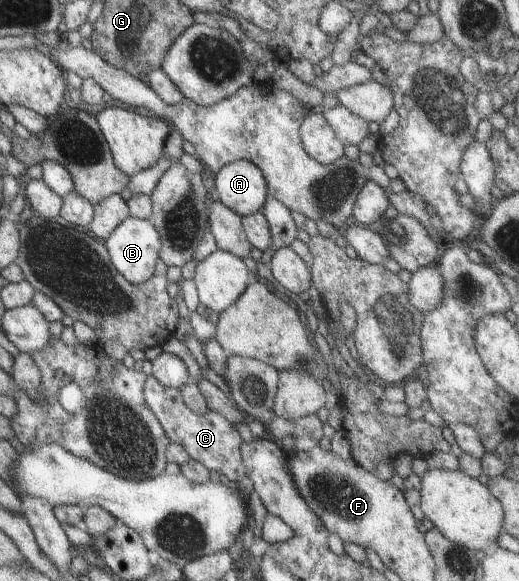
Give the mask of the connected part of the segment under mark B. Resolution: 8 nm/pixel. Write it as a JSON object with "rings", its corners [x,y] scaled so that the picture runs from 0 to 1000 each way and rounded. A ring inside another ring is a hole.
{"rings":[[[245,372],[197,417],[218,460],[249,485],[266,489],[295,473],[308,446],[312,408],[287,379]]]}

